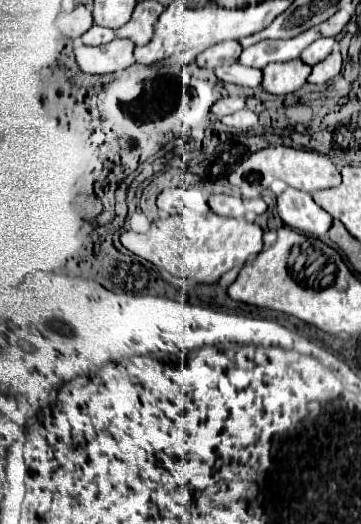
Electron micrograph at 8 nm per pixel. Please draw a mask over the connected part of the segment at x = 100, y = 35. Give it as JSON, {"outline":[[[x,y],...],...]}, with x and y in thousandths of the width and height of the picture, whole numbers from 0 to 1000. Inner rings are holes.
{"outline":[[[252,50],[230,69],[224,80],[241,88],[274,88],[274,84],[296,84],[319,73],[319,57],[307,53],[285,53],[285,50]]]}

